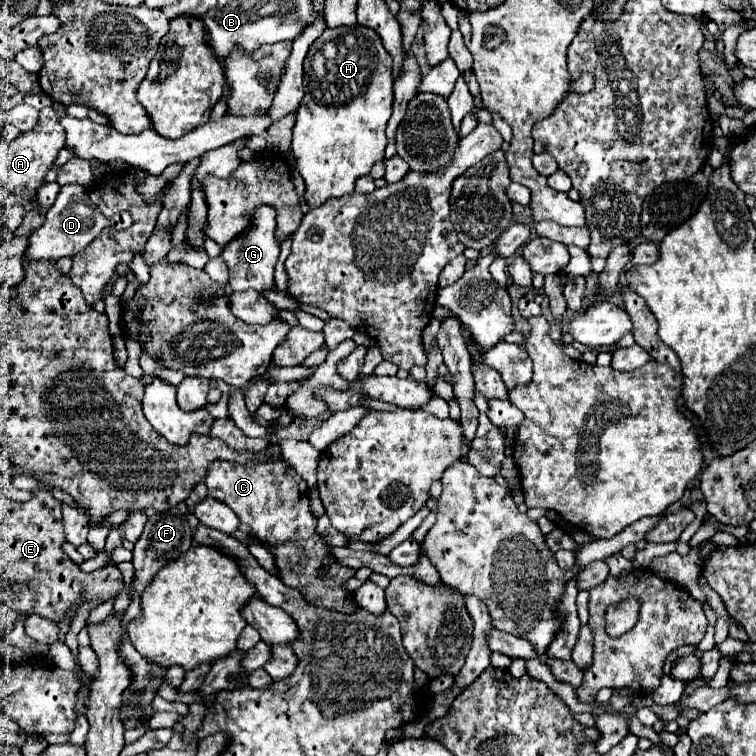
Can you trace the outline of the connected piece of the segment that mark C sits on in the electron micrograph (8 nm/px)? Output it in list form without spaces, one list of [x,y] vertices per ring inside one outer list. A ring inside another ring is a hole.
[[[284,458],[266,462],[254,460],[248,464],[214,460],[210,462],[204,480],[208,486],[208,494],[228,504],[240,518],[240,524],[244,524],[260,542],[272,548],[280,578],[286,586],[298,588],[304,598],[316,606],[346,614],[358,608],[352,594],[342,588],[342,584],[352,578],[356,570],[342,566],[326,556],[330,546],[316,534],[316,518],[310,514],[308,508],[308,486]],[[322,566],[328,568],[328,578],[318,576],[318,570]]]

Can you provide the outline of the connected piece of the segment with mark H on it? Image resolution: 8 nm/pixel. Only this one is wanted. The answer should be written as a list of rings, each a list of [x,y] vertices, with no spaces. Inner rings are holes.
[[[338,26],[326,28],[310,46],[304,60],[304,98],[296,112],[292,154],[298,172],[306,182],[306,202],[320,206],[328,198],[338,198],[354,192],[354,182],[368,174],[376,162],[384,160],[386,124],[392,116],[392,58],[382,46],[380,36],[368,26]]]

